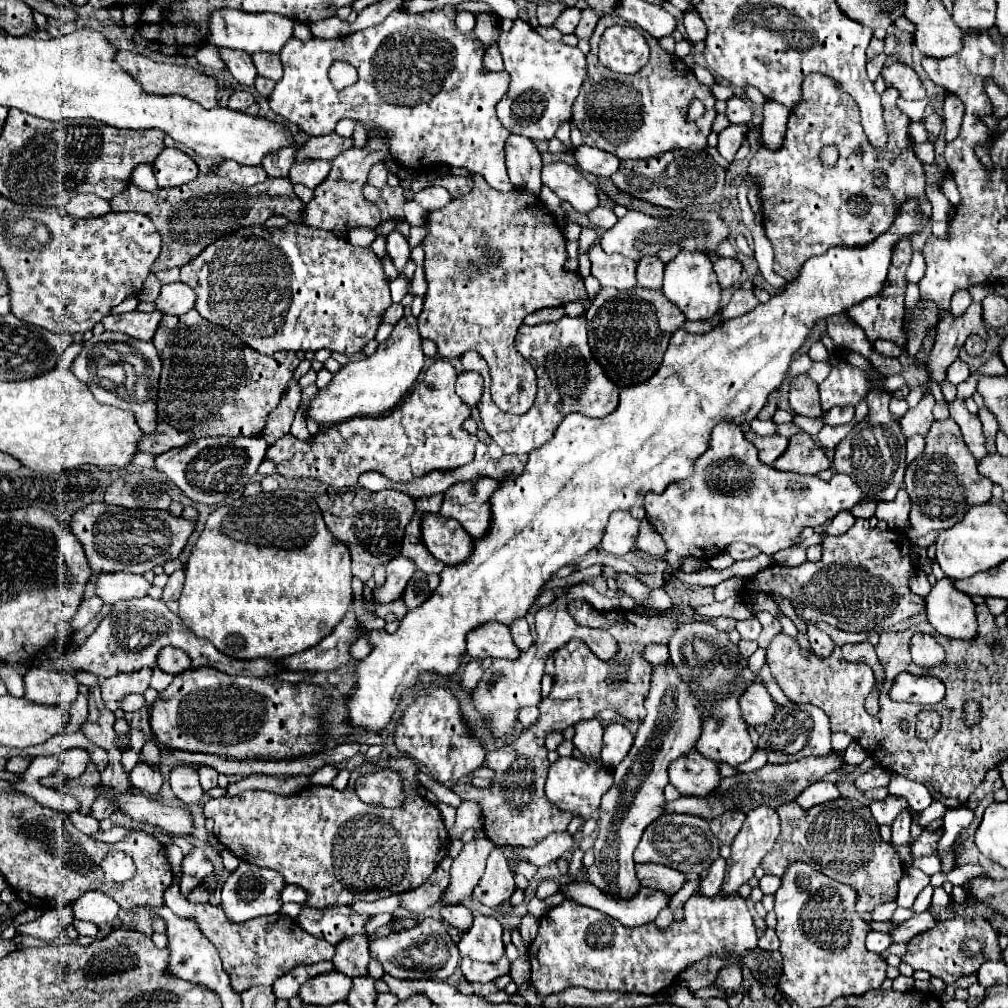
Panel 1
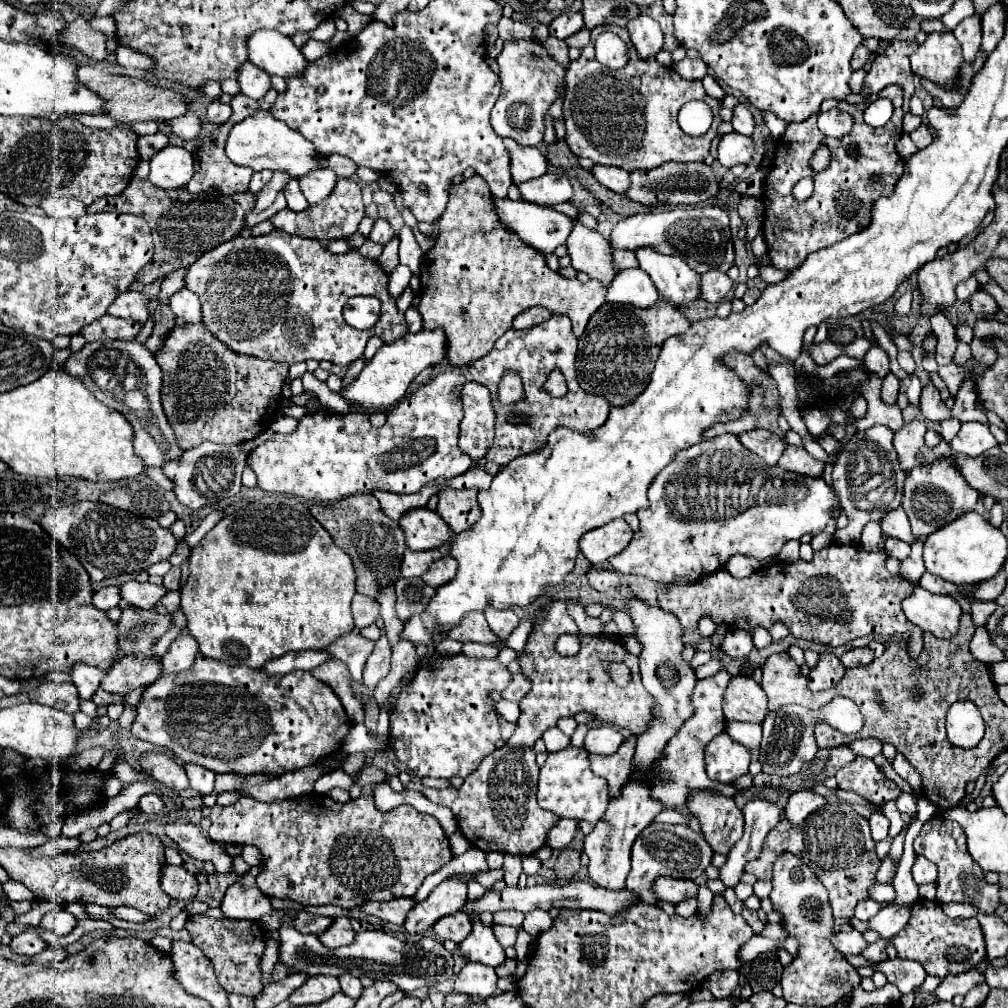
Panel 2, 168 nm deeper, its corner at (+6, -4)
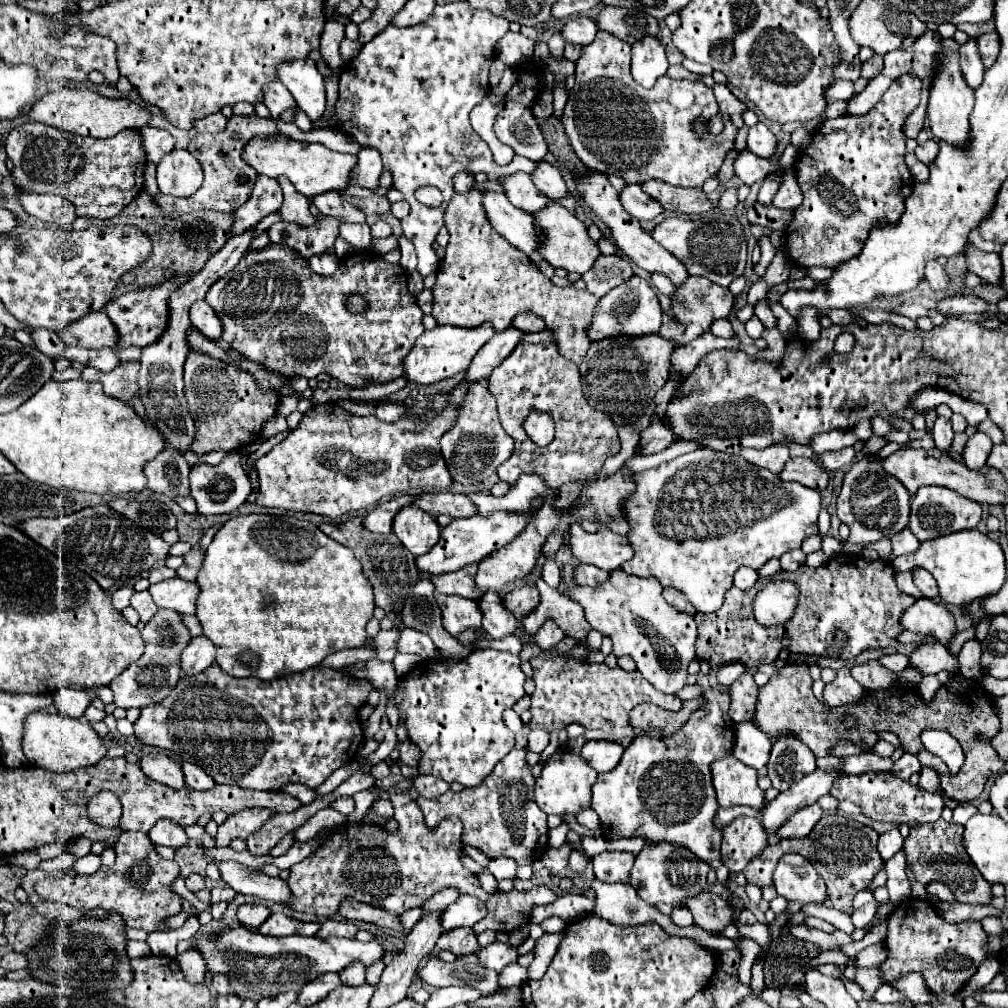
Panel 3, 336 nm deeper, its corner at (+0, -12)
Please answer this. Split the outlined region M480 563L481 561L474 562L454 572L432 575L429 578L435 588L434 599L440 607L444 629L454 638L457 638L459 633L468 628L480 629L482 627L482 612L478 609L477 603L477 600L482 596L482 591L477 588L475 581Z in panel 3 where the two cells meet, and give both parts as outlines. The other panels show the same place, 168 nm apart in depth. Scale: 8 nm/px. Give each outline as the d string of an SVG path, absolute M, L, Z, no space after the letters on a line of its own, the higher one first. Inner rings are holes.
M481 561L474 562L454 572L432 575L429 581L432 582L435 591L441 592L442 594L478 600L482 596L482 591L477 588L475 579L479 571L480 563Z
M434 591L434 599L440 607L444 629L452 637L457 638L459 633L468 628L482 627L482 612L478 609L477 600L462 598Z

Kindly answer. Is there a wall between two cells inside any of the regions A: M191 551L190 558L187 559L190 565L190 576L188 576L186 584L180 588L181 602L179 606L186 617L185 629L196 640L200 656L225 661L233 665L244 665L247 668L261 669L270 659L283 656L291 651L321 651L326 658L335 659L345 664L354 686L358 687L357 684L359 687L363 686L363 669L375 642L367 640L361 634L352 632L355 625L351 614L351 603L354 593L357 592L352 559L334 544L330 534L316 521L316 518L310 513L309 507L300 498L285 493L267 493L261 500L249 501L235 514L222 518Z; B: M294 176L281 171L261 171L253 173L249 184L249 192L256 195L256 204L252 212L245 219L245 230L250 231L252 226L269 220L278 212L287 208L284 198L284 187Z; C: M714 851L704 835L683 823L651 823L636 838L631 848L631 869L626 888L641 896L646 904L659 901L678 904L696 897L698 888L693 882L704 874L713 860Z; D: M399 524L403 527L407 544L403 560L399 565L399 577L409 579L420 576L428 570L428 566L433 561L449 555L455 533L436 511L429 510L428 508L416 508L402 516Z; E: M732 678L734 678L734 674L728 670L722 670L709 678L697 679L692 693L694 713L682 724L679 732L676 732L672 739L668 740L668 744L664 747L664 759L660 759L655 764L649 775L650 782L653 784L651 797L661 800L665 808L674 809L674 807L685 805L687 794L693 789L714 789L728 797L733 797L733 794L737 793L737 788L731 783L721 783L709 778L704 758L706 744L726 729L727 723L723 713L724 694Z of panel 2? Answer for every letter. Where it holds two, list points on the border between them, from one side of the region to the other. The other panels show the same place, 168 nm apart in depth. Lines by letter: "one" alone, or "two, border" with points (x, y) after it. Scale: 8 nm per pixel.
A: two, border (351, 631), (344, 632), (321, 650)
B: two, border (273, 171), (267, 183), (255, 194)
C: two, border (693, 880), (660, 875), (651, 884), (652, 893), (656, 897)
D: two, border (450, 544), (448, 543), (436, 550), (412, 550), (406, 547)
E: one

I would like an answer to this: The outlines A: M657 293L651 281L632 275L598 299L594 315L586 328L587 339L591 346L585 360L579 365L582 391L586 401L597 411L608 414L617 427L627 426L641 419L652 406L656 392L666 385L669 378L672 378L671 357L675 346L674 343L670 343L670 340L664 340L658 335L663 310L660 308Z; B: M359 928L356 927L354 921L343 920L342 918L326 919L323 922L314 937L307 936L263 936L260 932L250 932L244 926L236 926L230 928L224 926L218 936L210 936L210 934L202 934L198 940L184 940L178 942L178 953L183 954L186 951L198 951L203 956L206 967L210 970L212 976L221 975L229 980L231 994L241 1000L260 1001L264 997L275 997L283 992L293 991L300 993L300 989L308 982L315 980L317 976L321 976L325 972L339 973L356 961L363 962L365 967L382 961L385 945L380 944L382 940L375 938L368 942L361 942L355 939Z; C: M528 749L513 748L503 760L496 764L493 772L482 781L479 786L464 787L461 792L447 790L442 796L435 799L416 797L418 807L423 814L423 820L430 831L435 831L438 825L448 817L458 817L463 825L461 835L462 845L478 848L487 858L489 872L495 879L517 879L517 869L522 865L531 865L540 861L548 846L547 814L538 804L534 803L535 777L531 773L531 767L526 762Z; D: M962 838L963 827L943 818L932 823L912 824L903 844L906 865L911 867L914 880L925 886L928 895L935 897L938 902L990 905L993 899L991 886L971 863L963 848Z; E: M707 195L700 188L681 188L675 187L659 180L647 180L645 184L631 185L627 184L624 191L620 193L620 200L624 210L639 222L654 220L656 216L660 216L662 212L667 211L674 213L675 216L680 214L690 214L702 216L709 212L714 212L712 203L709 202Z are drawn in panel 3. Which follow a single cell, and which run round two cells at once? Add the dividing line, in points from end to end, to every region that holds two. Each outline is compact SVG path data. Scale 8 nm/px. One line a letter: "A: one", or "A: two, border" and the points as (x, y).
A: two, border (657, 335), (624, 335), (591, 343)
B: two, border (316, 936), (320, 938), (338, 936), (354, 939)
C: two, border (489, 859), (505, 856), (519, 865)
D: two, border (927, 887), (931, 882), (942, 882), (957, 900)
E: two, border (641, 185), (640, 187), (656, 199), (665, 210)

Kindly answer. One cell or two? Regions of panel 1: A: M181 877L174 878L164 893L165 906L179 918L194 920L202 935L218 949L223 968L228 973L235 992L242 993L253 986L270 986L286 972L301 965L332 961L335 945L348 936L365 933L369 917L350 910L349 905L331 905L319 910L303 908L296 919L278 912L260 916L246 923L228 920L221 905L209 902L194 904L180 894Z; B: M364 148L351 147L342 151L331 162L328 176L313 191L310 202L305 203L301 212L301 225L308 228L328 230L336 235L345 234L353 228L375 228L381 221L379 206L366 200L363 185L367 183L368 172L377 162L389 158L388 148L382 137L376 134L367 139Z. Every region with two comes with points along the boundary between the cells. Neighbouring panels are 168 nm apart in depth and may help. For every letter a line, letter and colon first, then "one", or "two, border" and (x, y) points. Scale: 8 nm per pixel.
A: two, border (295, 920), (312, 935), (325, 939), (334, 945)
B: one

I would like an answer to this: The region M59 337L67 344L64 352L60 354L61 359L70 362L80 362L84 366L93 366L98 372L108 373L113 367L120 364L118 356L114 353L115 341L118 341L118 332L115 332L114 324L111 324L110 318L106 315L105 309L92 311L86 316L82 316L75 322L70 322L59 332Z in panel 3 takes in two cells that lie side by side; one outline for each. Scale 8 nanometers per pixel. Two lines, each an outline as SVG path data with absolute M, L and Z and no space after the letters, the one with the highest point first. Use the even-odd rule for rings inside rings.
M105 309L92 311L75 322L70 322L59 332L64 344L84 349L98 350L101 348L115 348L118 332L114 324L106 315Z
M67 345L59 358L64 358L70 362L80 362L84 366L93 366L101 373L108 373L112 371L113 367L120 364L114 350L108 347L94 350Z

